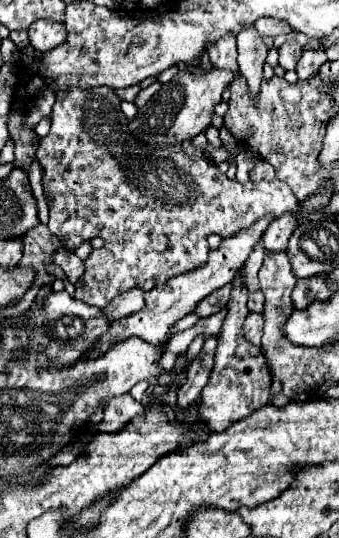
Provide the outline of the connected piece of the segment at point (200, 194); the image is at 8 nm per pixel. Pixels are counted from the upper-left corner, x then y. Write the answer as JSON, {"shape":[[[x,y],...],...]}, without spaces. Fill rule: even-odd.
{"shape":[[[96,86],[96,88],[86,88],[86,90],[84,88],[68,88],[68,90],[56,92],[56,102],[52,106],[52,128],[50,128],[50,134],[40,140],[40,146],[36,150],[36,158],[38,158],[38,162],[42,166],[42,172],[44,172],[44,190],[52,196],[50,222],[48,222],[50,232],[54,236],[58,236],[66,248],[78,248],[84,240],[94,238],[94,236],[104,238],[104,246],[100,250],[90,252],[90,256],[86,260],[86,272],[76,282],[76,294],[74,294],[76,300],[84,300],[86,304],[92,304],[92,306],[98,306],[98,308],[108,306],[116,296],[128,292],[130,288],[152,290],[156,286],[166,284],[172,276],[186,274],[186,272],[192,272],[192,270],[204,266],[206,260],[208,260],[208,242],[206,242],[208,234],[220,234],[222,238],[230,238],[236,232],[252,226],[262,216],[266,216],[266,214],[280,216],[284,212],[292,212],[292,208],[296,208],[296,204],[298,204],[298,198],[292,196],[292,190],[284,182],[280,182],[278,178],[274,178],[272,182],[260,182],[260,184],[254,184],[254,182],[238,184],[236,180],[228,180],[226,174],[222,174],[218,170],[218,166],[204,154],[204,150],[194,148],[192,142],[184,144],[184,148],[180,148],[180,152],[152,152],[152,148],[142,146],[130,134],[128,118],[120,110],[120,98],[108,86]]]}

